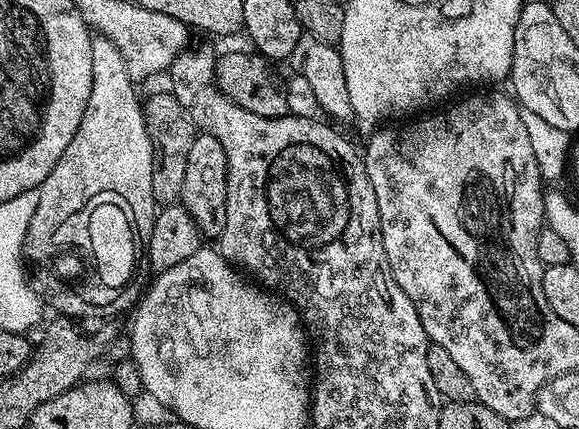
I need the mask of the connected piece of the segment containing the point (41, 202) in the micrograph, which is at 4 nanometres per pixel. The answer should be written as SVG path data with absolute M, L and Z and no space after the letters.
M95 34L93 52L93 88L81 128L69 140L69 148L57 160L53 172L37 191L38 204L27 229L25 258L29 263L29 281L48 307L72 320L111 318L132 309L137 294L126 290L135 265L141 262L141 248L153 232L157 203L153 196L151 173L155 167L155 143L147 132L141 98L135 95L136 83L129 76L121 52L113 40Z

